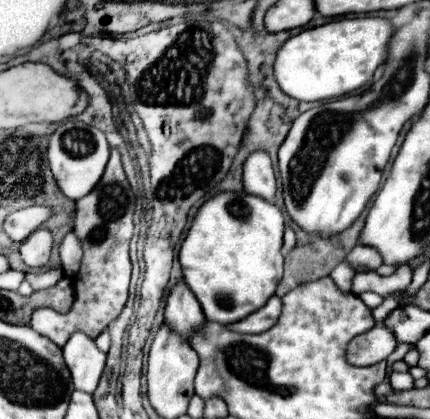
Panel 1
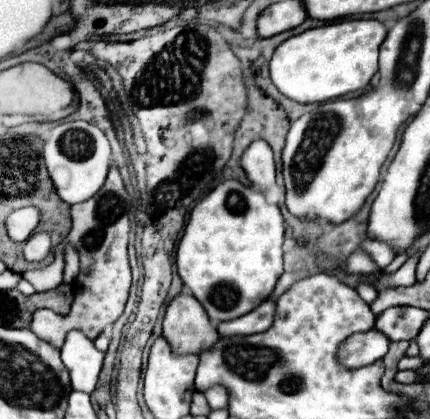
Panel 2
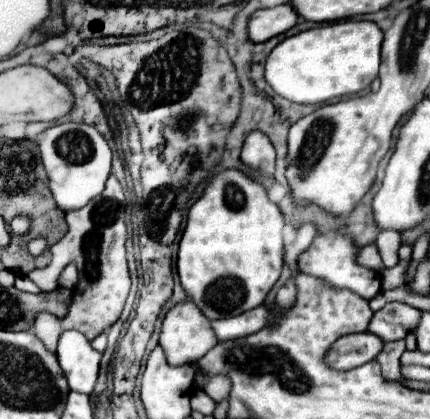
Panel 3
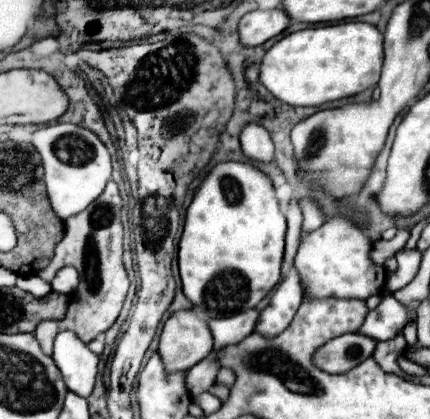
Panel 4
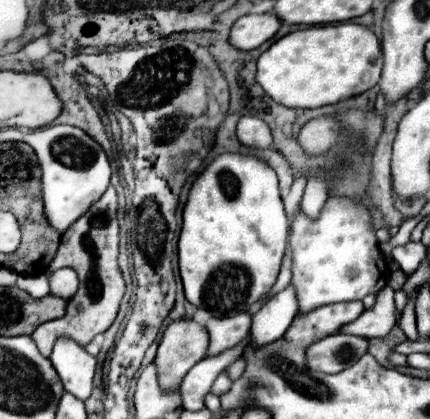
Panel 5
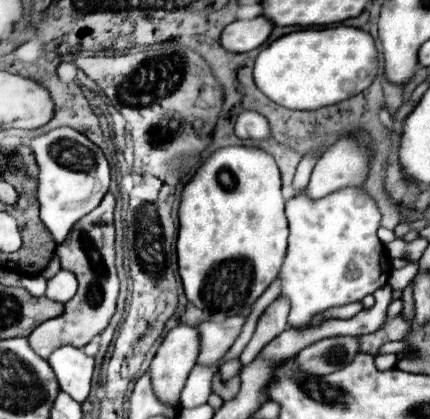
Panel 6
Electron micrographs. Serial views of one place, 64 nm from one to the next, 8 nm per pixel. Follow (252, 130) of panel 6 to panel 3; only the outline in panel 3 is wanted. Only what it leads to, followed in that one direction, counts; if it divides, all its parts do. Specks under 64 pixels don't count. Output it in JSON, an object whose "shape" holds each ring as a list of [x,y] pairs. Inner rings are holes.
{"shape":[[[252,132],[242,148],[242,162],[262,176],[274,176],[274,148],[272,142],[262,132]]]}

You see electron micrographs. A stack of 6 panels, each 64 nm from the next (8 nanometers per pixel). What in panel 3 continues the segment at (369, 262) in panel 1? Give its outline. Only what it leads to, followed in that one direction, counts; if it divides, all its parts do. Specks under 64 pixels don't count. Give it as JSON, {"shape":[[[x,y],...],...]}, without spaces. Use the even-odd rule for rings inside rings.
{"shape":[[[380,232],[374,240],[385,268],[394,267],[398,261],[398,250],[402,244],[400,234],[397,232]]]}

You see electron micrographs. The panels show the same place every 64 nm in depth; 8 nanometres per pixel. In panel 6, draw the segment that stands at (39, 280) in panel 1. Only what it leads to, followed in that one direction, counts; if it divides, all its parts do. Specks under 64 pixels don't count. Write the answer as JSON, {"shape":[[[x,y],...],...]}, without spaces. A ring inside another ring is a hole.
{"shape":[[[108,192],[100,206],[94,208],[90,214],[86,214],[82,220],[78,220],[72,226],[72,232],[68,234],[68,238],[56,248],[56,254],[60,258],[60,266],[64,270],[70,270],[76,274],[78,278],[78,292],[72,300],[68,300],[64,306],[64,314],[42,322],[38,328],[34,328],[34,332],[28,336],[32,350],[42,356],[48,358],[60,344],[72,344],[76,348],[86,346],[96,334],[100,334],[110,318],[116,312],[116,300],[118,300],[118,292],[120,292],[120,280],[116,274],[116,252],[114,252],[114,238],[116,238],[116,230],[114,230],[114,196],[112,192]]]}

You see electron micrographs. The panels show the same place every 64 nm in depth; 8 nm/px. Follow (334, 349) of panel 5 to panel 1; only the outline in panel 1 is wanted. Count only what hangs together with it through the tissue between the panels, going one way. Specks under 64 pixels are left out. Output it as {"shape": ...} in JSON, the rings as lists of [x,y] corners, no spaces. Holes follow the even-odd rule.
{"shape":[[[376,324],[372,330],[356,336],[348,346],[348,362],[356,366],[372,366],[386,360],[396,348],[396,336],[386,324]]]}

